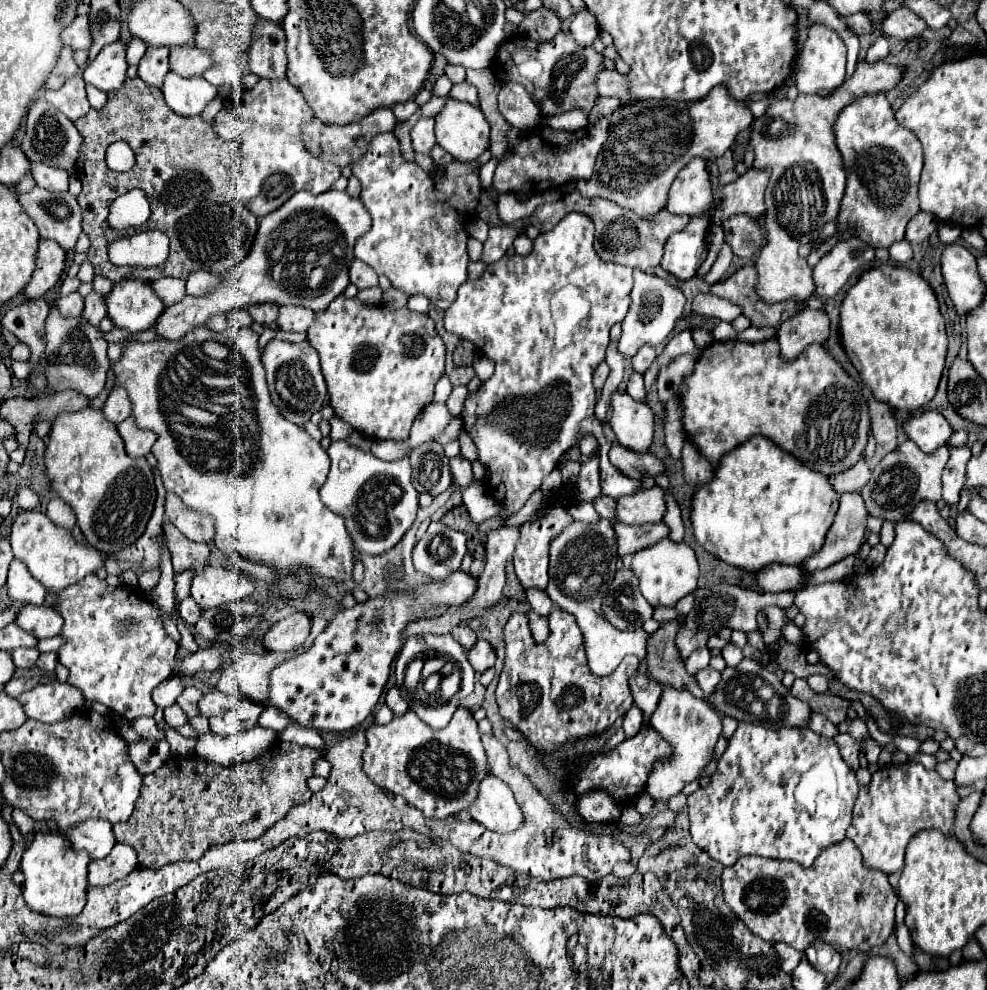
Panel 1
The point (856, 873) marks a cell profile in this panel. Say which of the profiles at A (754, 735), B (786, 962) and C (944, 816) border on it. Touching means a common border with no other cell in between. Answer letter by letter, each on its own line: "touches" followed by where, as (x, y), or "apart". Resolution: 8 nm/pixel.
A: touches (786, 859)
B: touches (789, 945)
C: touches (863, 857)

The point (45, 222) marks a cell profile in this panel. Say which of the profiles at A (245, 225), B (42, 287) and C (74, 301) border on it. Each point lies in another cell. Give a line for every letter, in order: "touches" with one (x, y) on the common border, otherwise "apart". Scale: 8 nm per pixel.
A: touches (82, 213)
B: touches (56, 242)
C: apart

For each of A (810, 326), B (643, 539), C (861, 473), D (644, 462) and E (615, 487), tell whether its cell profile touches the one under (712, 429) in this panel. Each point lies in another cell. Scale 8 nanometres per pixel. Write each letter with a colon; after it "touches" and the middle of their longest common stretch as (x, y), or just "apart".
A: touches (798, 355)
B: apart
C: touches (849, 468)
D: apart
E: apart

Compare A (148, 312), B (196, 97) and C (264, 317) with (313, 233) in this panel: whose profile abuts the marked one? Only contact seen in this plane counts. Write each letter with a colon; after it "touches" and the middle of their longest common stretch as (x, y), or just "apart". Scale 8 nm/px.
A: touches (160, 318)
B: apart
C: touches (264, 303)

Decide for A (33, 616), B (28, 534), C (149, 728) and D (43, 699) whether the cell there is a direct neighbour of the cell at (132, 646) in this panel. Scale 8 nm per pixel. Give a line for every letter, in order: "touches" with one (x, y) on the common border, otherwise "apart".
A: touches (62, 619)
B: touches (75, 584)
C: touches (142, 717)
D: touches (78, 688)

